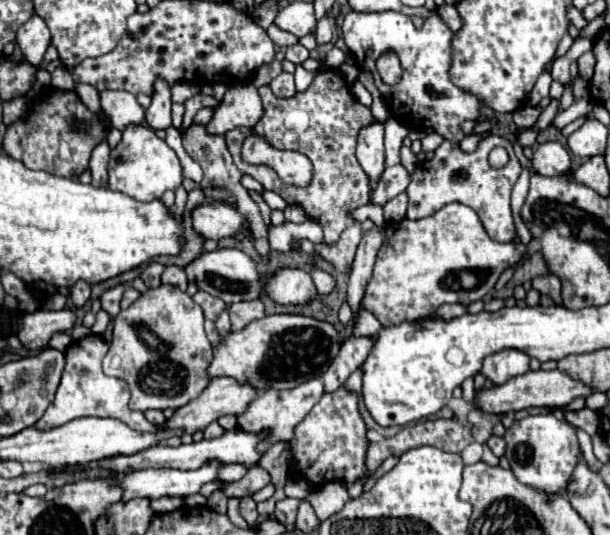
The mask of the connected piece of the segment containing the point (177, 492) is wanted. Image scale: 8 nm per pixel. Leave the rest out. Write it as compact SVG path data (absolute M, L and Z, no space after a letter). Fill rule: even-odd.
M211 460L197 470L177 470L177 468L149 468L137 470L131 474L121 474L125 480L125 496L123 500L133 498L185 498L189 494L197 494L199 488L211 480L217 480L221 462Z

